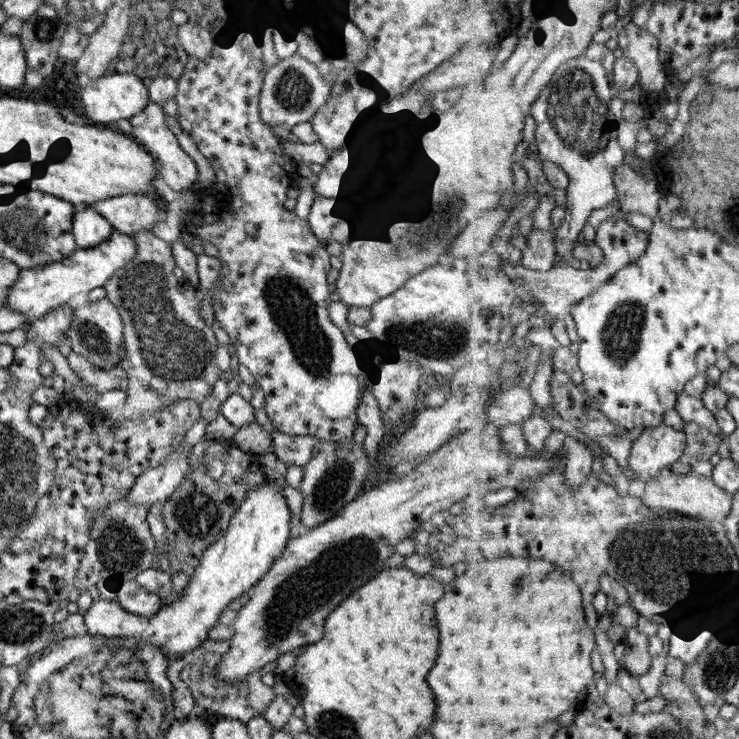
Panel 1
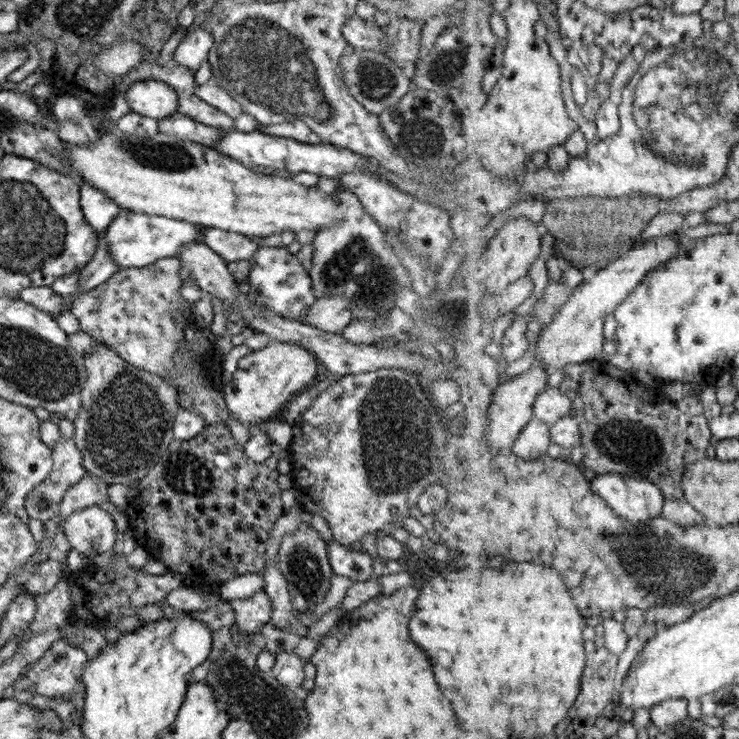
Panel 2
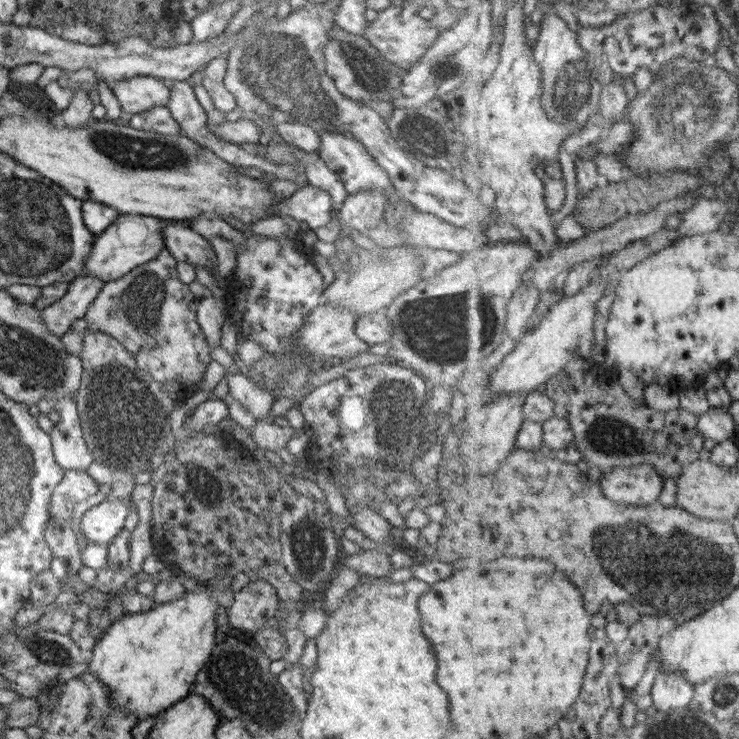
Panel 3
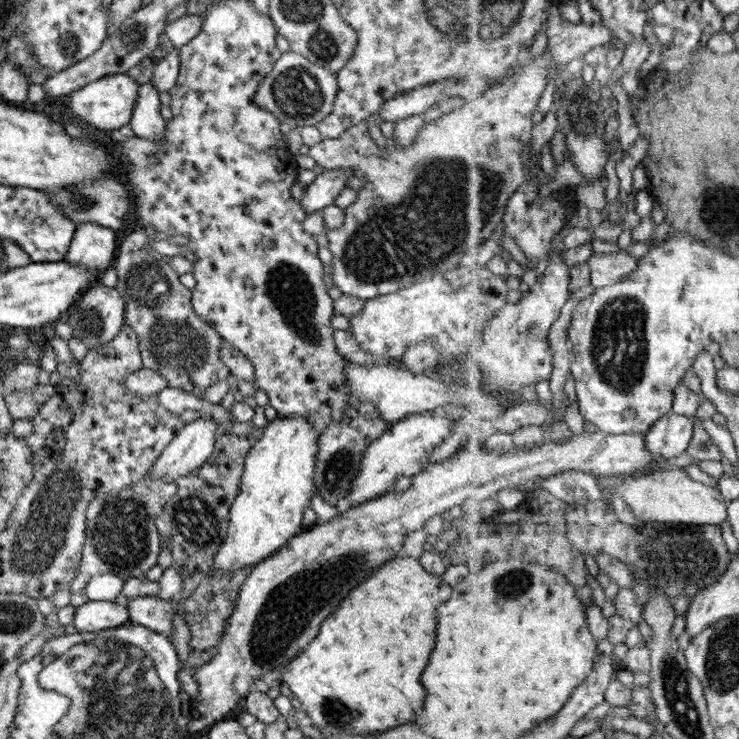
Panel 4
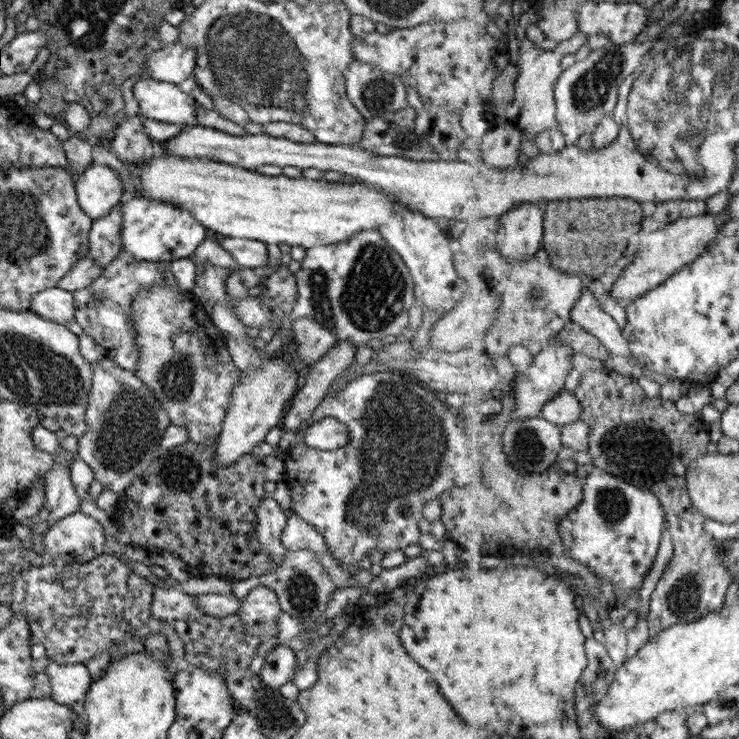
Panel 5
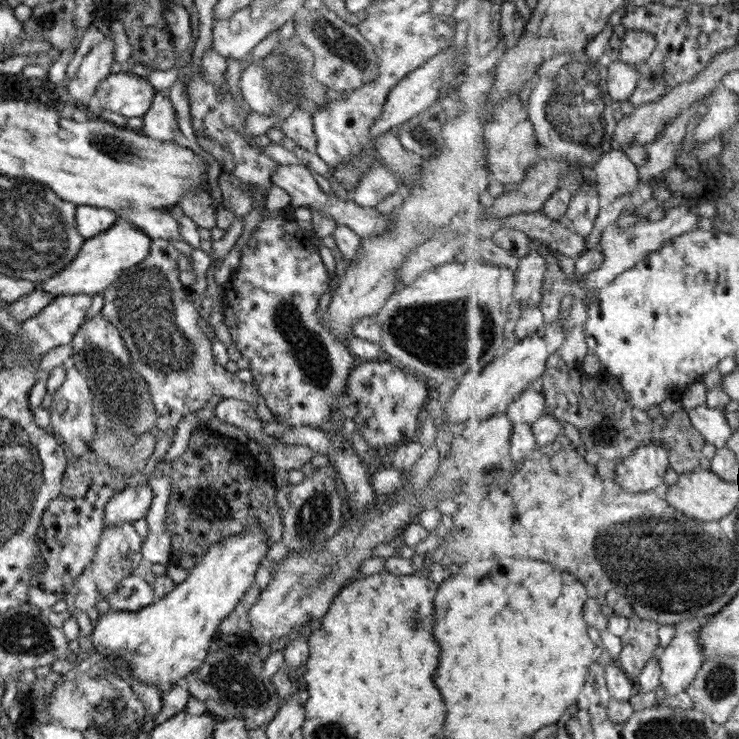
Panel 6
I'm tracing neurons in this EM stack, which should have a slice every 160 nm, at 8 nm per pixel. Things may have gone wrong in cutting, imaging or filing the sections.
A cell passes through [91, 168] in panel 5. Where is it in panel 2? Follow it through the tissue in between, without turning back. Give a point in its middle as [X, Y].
[98, 211]

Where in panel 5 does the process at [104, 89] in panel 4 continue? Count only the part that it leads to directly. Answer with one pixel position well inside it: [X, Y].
[155, 99]

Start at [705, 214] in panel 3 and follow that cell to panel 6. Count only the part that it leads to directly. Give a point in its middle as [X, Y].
[624, 248]

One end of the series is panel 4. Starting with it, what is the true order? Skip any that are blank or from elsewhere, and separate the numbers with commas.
4, 1, 6, 3, 2, 5

